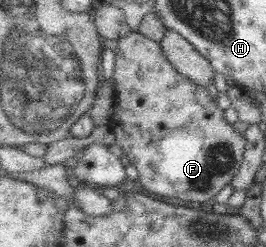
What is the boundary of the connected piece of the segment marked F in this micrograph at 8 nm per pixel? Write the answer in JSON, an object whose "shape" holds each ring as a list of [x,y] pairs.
{"shape":[[[138,32],[121,37],[118,42],[113,74],[117,102],[109,126],[122,153],[139,172],[143,190],[191,203],[211,201],[237,177],[249,141],[226,122],[224,110],[210,98],[206,86],[198,85],[177,70],[160,43]]]}

